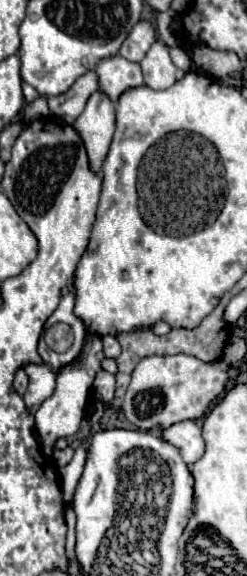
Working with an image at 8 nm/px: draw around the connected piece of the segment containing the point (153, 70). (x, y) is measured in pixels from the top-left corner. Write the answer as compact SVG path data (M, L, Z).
M156 40L152 44L152 48L148 50L148 54L140 62L140 66L142 66L142 74L144 74L144 84L152 90L166 90L176 82L176 78L174 78L176 66L170 60L166 44L160 40Z

